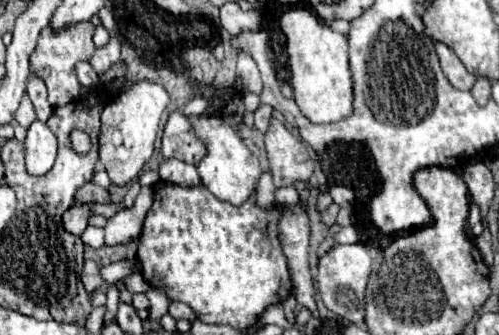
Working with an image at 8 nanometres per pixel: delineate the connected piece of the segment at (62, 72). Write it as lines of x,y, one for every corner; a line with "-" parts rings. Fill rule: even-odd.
89,21
77,23
75,27
69,27
61,33
53,33
49,27
45,27
41,31
37,47
31,55
31,73
35,73
37,77
41,77
45,81
47,91
49,91
49,103
53,107
67,105
79,97
81,83
77,81
77,75
75,75
75,63
91,59
91,55
95,51
95,45
91,41
93,31
95,31
95,27

